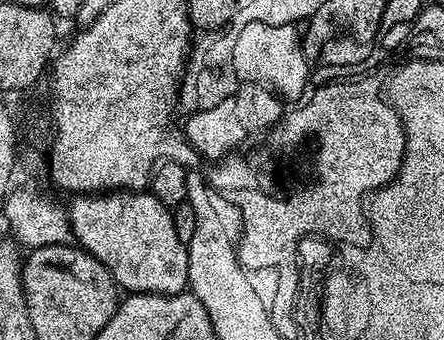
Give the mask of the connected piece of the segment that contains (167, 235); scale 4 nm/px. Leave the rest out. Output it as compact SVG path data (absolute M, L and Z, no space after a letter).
M107 191L102 195L75 195L65 212L71 221L74 240L91 253L111 273L120 290L128 294L160 293L173 295L184 292L189 285L191 255L188 242L177 239L177 227L173 227L172 210L162 205L150 191Z

